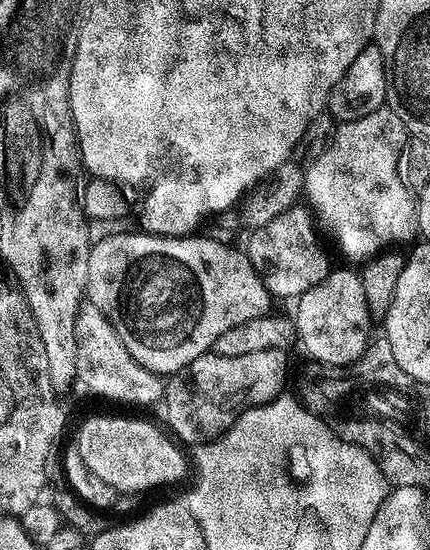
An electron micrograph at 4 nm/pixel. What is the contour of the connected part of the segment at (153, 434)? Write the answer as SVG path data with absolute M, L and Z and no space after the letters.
M90 417L79 427L76 444L80 459L88 463L88 471L100 475L104 483L122 495L142 493L180 480L186 473L186 465L188 469L187 458L186 461L182 458L179 446L163 433L152 422L138 417Z

